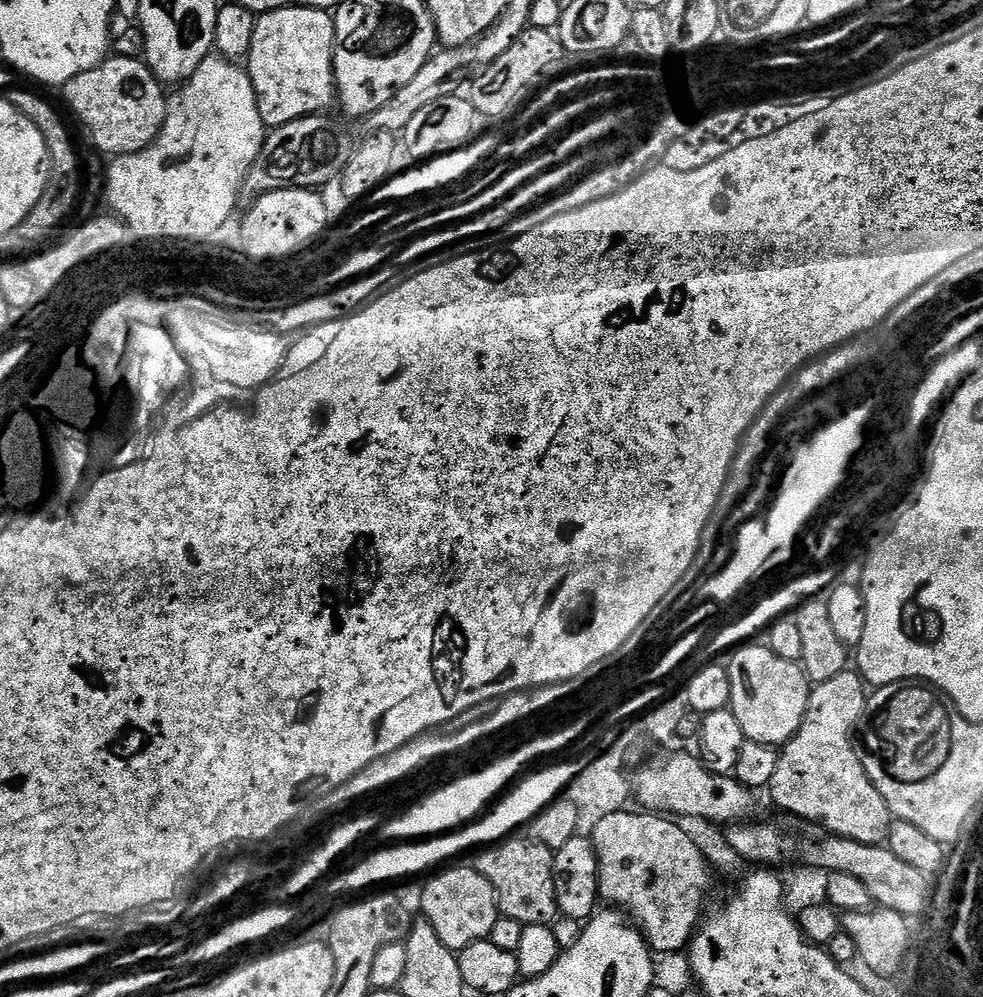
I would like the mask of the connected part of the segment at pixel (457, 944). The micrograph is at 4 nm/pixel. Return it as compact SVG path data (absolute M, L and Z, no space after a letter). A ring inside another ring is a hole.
M475 867L468 868L452 868L449 872L444 872L441 876L436 876L424 888L424 897L421 898L420 904L424 907L422 912L423 919L430 922L430 926L434 926L438 938L442 938L442 942L446 942L446 946L450 946L450 950L459 954L466 946L470 946L479 940L487 940L494 930L494 922L500 919L500 906L496 903L496 891L494 886L490 886L490 882L486 882L486 878L482 878L482 874L476 872Z

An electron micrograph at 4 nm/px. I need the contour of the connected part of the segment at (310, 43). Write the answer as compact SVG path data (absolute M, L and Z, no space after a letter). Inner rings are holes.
M293 6L257 15L246 71L256 91L265 129L323 113L331 106L332 47L336 44L336 31L335 19L324 10L314 15L313 9ZM312 16L316 16L316 20ZM311 72L316 75L313 80L308 77Z

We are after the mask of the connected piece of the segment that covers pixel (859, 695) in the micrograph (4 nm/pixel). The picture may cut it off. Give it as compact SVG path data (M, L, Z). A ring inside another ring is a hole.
M856 670L837 674L835 678L830 678L830 682L815 685L808 693L808 705L802 726L798 734L783 745L778 770L774 770L774 778L770 778L767 791L772 792L773 802L782 811L789 812L800 820L809 820L810 823L817 824L825 833L850 838L863 844L883 845L888 839L888 831L894 817L882 794L878 794L874 782L870 782L860 761L856 741L869 695L864 677Z

